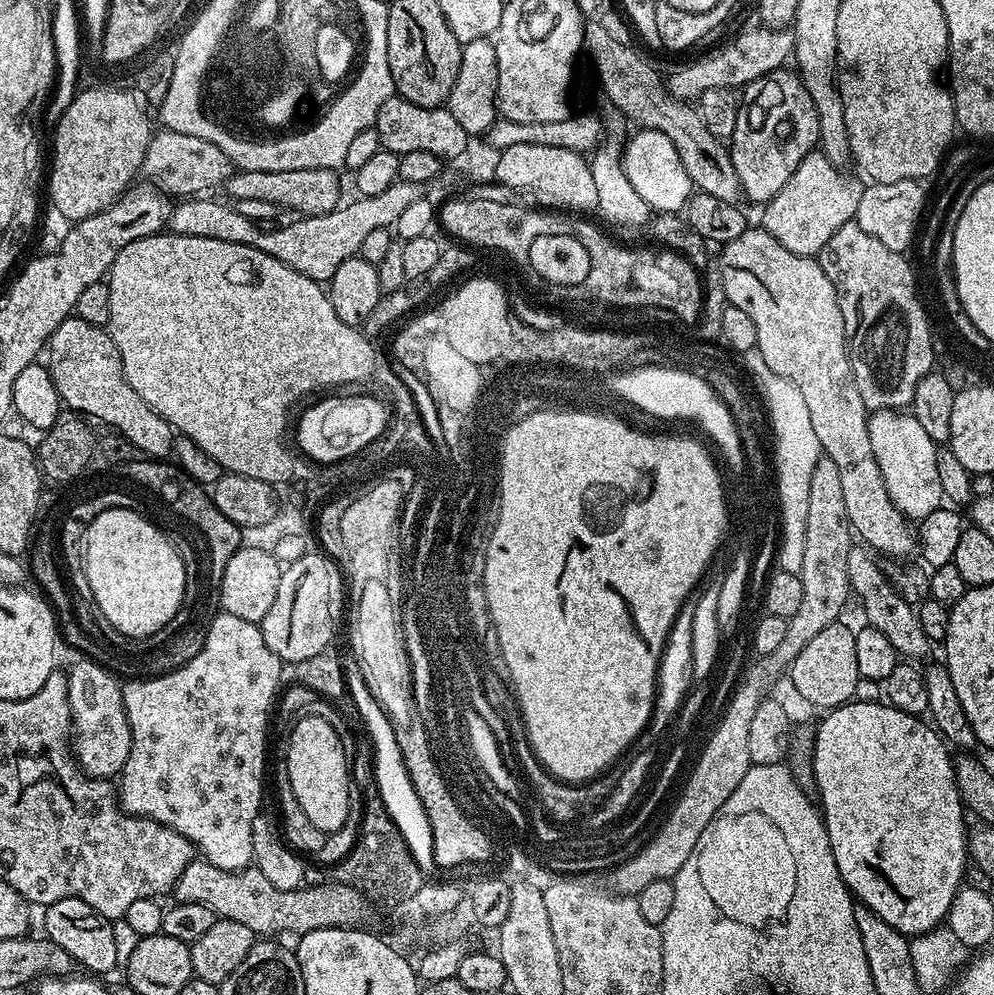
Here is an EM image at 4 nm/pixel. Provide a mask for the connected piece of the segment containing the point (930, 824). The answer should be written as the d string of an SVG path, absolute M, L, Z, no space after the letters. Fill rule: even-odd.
M860 698L855 702L842 704L827 713L828 716L816 728L816 740L812 746L812 775L814 777L815 795L818 797L818 808L824 818L826 834L830 838L830 850L834 854L834 862L838 866L838 874L842 874L842 882L857 901L864 903L883 922L889 923L894 930L907 938L925 935L939 929L948 919L948 911L955 900L956 893L964 884L964 875L970 865L968 854L969 829L964 829L966 809L960 798L956 784L953 757L948 757L949 745L931 723L923 724L920 716L911 716L902 710L893 708L887 702L871 704L868 698Z

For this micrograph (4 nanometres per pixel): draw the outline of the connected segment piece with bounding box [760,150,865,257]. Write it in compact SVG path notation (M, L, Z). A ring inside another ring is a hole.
M813 150L802 160L782 190L765 204L761 227L796 256L819 255L835 230L855 219L865 190L861 179L844 174L825 158L823 152Z

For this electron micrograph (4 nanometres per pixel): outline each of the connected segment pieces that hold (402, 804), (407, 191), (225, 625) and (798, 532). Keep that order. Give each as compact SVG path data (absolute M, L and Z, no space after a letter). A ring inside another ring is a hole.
M355 658L344 660L344 678L346 681L346 692L356 703L356 708L360 711L360 716L364 719L364 724L368 727L367 735L370 737L374 749L374 759L376 761L376 781L383 804L386 806L390 818L394 819L395 825L406 838L406 844L410 852L414 854L414 860L418 862L419 869L426 876L437 871L436 859L433 858L433 830L430 829L430 822L426 817L425 807L411 784L408 776L407 766L400 755L400 743L396 740L396 735L392 729L392 724L388 720L388 715L380 708L378 701L370 694L370 690L364 685L362 670L358 666Z
M399 179L386 190L382 190L382 194L360 196L349 204L341 203L332 212L323 212L317 216L292 218L289 224L284 224L281 228L260 227L255 220L246 218L239 213L236 206L223 199L220 201L204 200L208 198L184 198L173 207L167 231L173 236L218 238L218 242L245 244L270 254L270 258L278 258L278 262L298 270L298 274L309 276L311 280L317 282L327 282L331 280L334 270L342 266L342 262L359 253L362 241L373 230L391 229L398 222L399 216L413 202L423 200L425 196L425 185Z
M221 610L217 612L214 622L210 622L210 630L206 634L206 646L202 646L202 650L194 654L194 658L190 658L186 666L173 672L165 672L162 676L153 676L151 680L129 679L128 684L123 685L122 691L132 741L126 766L118 777L120 807L131 816L145 816L147 820L156 820L182 834L192 843L197 853L209 864L218 866L218 870L240 872L249 867L253 863L254 854L252 831L254 820L262 815L260 799L264 796L264 747L268 744L268 715L270 717L273 715L274 705L282 688L281 667L282 662L276 657L274 650L266 646L266 638L262 638L259 624L246 622L246 618L238 618L234 614Z
M751 351L743 357L744 364L748 367L748 372L752 375L752 380L756 383L756 388L760 391L760 396L764 399L764 404L768 407L768 420L772 423L772 440L776 443L776 472L774 479L776 482L776 492L783 495L784 513L781 516L780 536L778 539L778 554L780 550L779 571L800 573L802 570L802 550L806 550L806 505L810 503L810 476L814 474L814 466L818 458L822 455L818 434L814 434L814 426L810 423L810 410L806 410L806 401L802 399L802 394L798 394L798 386L786 382L770 366L766 366L766 358L758 351Z

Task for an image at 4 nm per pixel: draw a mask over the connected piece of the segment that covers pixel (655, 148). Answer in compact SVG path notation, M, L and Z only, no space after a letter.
M640 128L636 133L633 131L623 149L623 166L626 178L634 186L634 193L648 204L653 213L680 214L685 211L694 185L682 166L682 158L678 158L678 150L674 150L674 142L664 132L653 128Z

